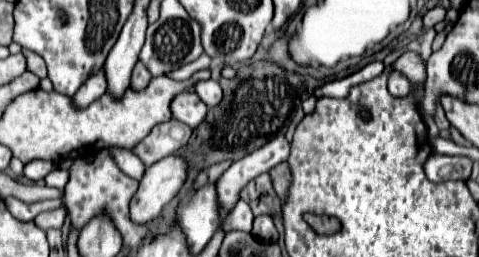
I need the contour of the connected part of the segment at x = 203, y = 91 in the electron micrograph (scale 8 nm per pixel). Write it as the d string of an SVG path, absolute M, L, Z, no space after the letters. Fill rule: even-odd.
M212 78L196 83L195 92L208 107L216 107L222 101L222 87Z

